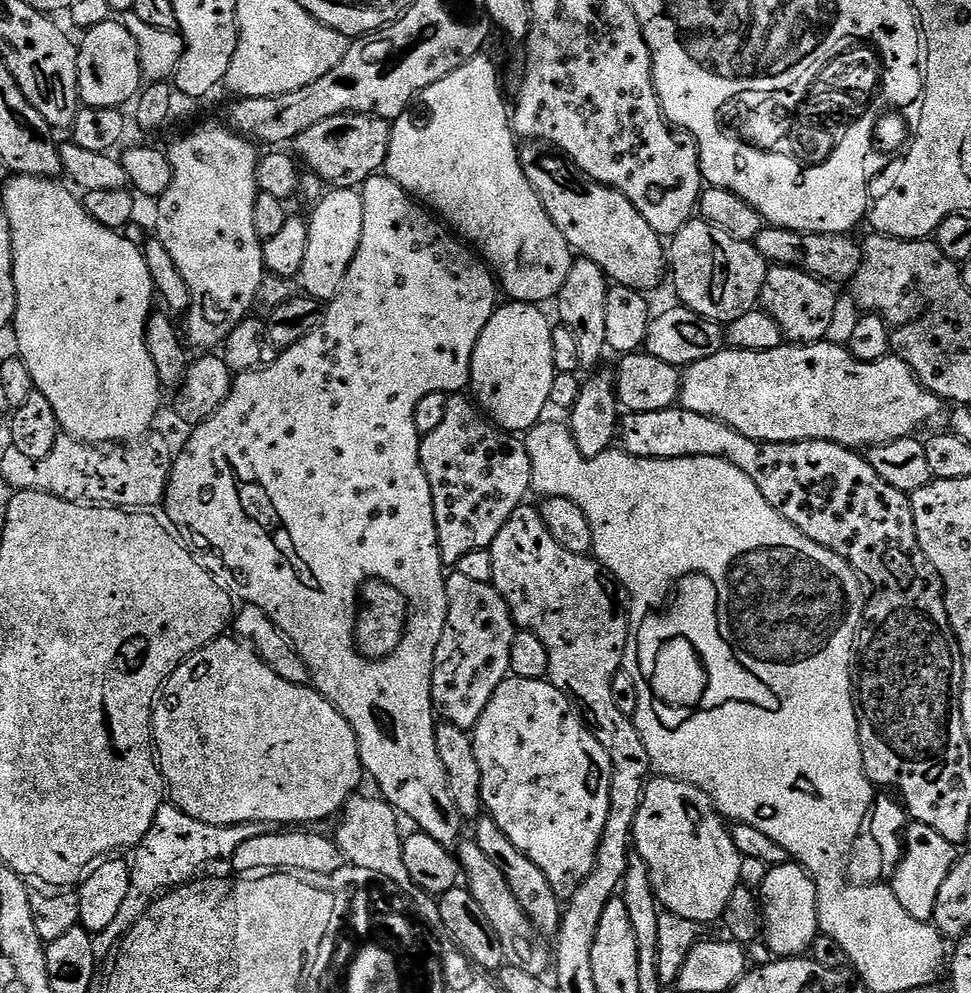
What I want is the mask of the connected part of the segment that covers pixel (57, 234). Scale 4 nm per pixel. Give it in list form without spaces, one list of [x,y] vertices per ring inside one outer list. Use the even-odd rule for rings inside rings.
[[[13,175],[11,179],[4,188],[2,207],[6,210],[6,218],[12,231],[12,273],[16,291],[14,327],[18,336],[19,358],[26,370],[30,370],[33,389],[40,392],[46,402],[50,402],[50,406],[54,406],[54,414],[61,429],[84,444],[128,446],[133,442],[143,441],[153,431],[152,423],[160,412],[162,385],[158,370],[154,370],[154,358],[150,358],[150,350],[146,346],[148,320],[154,311],[152,300],[155,301],[157,295],[156,284],[150,278],[150,266],[142,249],[134,246],[134,242],[126,242],[126,238],[117,229],[102,226],[102,222],[94,222],[94,218],[90,218],[90,214],[84,209],[81,197],[71,187],[63,188],[59,179],[24,175]]]

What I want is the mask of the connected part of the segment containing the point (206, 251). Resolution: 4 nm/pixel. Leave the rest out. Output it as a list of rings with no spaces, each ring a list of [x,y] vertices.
[[[204,124],[201,128],[186,133],[168,152],[172,181],[170,190],[166,190],[166,194],[155,201],[154,236],[162,242],[162,246],[166,246],[170,258],[174,258],[174,266],[182,270],[182,278],[186,278],[186,286],[190,286],[192,305],[186,313],[186,340],[193,349],[219,349],[224,339],[234,330],[234,326],[249,319],[259,287],[266,275],[264,245],[258,238],[258,230],[254,230],[254,204],[258,195],[256,171],[260,162],[256,148],[253,141],[231,127]]]

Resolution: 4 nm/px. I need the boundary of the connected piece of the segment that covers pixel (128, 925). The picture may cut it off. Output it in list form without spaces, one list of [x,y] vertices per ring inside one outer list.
[[[171,802],[160,805],[158,814],[154,814],[154,822],[150,830],[146,830],[146,838],[137,844],[130,860],[130,890],[126,890],[126,899],[122,907],[106,930],[95,933],[92,938],[94,954],[97,961],[113,955],[119,941],[132,929],[134,922],[146,914],[146,910],[158,897],[173,889],[179,888],[197,879],[200,867],[204,863],[216,864],[219,860],[231,861],[232,856],[250,838],[262,838],[282,831],[281,825],[274,822],[265,824],[235,824],[234,826],[210,826],[206,822],[198,822],[190,818],[180,808]]]

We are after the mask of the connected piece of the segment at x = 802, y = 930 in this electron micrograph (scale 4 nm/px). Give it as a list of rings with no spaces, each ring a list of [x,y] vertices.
[[[795,862],[769,867],[758,887],[762,938],[773,957],[793,959],[805,955],[819,935],[817,906],[820,903],[815,880]]]

